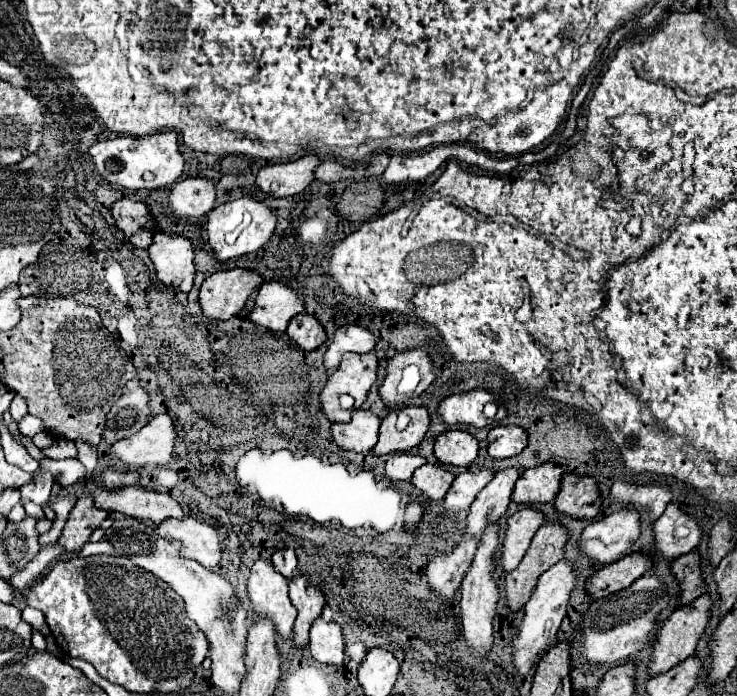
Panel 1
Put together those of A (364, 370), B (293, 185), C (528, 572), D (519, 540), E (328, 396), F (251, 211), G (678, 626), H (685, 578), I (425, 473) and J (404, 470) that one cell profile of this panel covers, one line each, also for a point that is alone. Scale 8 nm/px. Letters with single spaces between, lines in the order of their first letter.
A E
B
C
D
F
G
H
I
J

